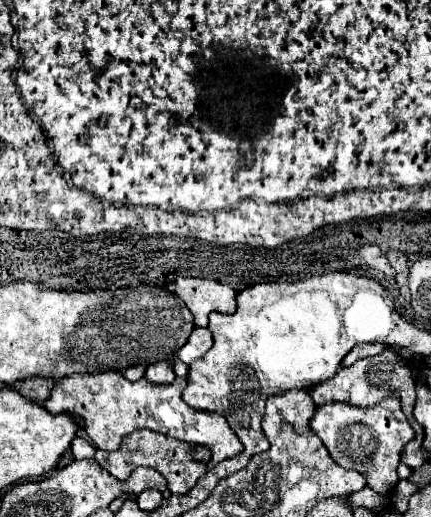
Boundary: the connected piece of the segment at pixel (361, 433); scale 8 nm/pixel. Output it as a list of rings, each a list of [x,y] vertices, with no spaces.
[[[389,395],[373,407],[353,407],[343,401],[333,401],[317,407],[311,419],[311,429],[319,435],[333,461],[341,467],[357,467],[365,473],[367,485],[377,493],[391,493],[397,485],[397,465],[401,461],[403,447],[415,439],[415,431],[401,411],[397,395]]]

